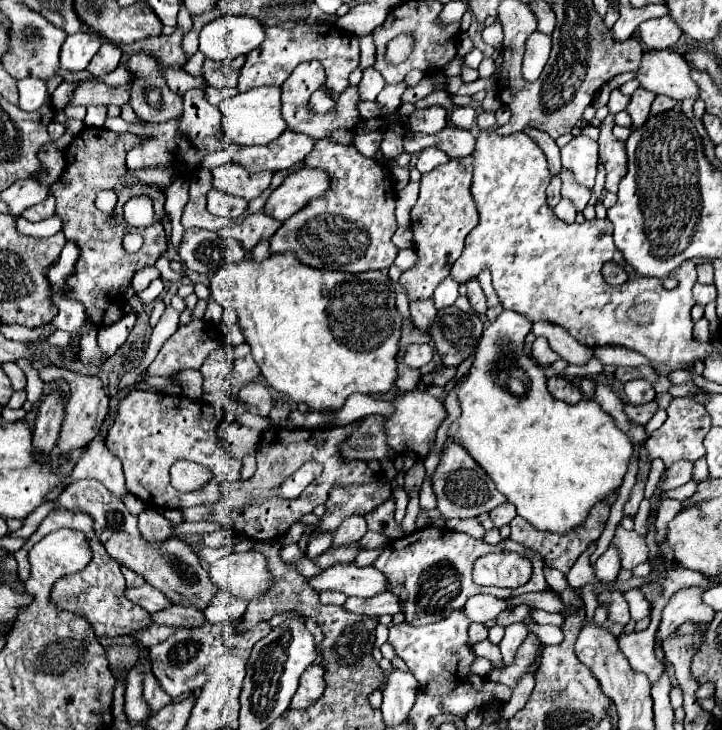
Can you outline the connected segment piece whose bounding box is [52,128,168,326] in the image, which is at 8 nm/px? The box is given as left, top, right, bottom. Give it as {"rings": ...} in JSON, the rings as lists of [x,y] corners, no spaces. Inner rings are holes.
{"rings":[[[84,128],[80,134],[76,134],[70,148],[66,148],[66,170],[62,174],[62,182],[52,184],[52,194],[56,198],[56,214],[64,222],[62,232],[80,248],[76,272],[68,280],[68,292],[74,300],[86,306],[86,316],[94,326],[112,326],[122,318],[120,310],[126,302],[122,298],[122,292],[132,282],[134,272],[138,268],[152,266],[168,248],[166,234],[160,222],[146,228],[134,228],[134,232],[144,238],[144,244],[138,252],[130,254],[122,246],[122,238],[128,232],[122,208],[130,198],[148,196],[152,198],[154,214],[158,218],[166,214],[162,190],[156,190],[154,186],[122,186],[118,180],[118,176],[126,172],[126,152],[136,144],[140,144],[140,140],[132,134],[114,134],[106,132],[104,128]],[[100,190],[114,190],[118,194],[118,204],[112,220],[94,206],[94,198]]]}

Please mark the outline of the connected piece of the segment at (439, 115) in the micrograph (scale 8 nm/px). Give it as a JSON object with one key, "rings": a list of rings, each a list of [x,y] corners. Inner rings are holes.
{"rings":[[[430,106],[424,110],[414,110],[410,114],[410,128],[422,134],[436,134],[446,126],[446,110],[442,106]]]}

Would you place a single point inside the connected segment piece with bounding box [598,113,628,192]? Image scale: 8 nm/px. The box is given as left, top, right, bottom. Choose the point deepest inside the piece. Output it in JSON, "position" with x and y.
{"position":[612,153]}

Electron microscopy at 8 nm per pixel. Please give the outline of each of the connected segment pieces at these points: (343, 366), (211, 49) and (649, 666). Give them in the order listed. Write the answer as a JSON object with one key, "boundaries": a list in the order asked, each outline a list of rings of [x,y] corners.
{"boundaries":[[[[294,252],[270,254],[262,262],[242,260],[220,268],[210,278],[212,298],[238,314],[238,326],[266,382],[292,398],[306,402],[312,410],[340,410],[352,392],[388,392],[396,382],[396,352],[402,316],[396,310],[396,292],[386,272],[334,272],[302,264]]],[[[224,14],[200,30],[200,52],[210,60],[228,60],[258,48],[264,40],[264,26],[252,16]]],[[[652,618],[650,626],[642,632],[623,633],[618,639],[618,646],[628,658],[628,662],[632,664],[632,668],[636,672],[642,672],[650,678],[650,682],[654,684],[658,680],[658,674],[662,674],[664,664],[656,660],[654,656],[654,636],[656,636],[656,628],[658,628],[660,620]]]]}

